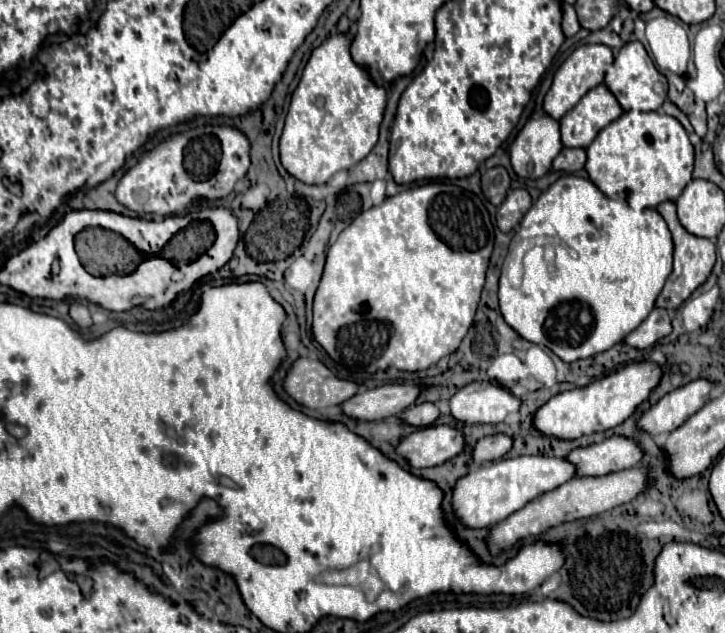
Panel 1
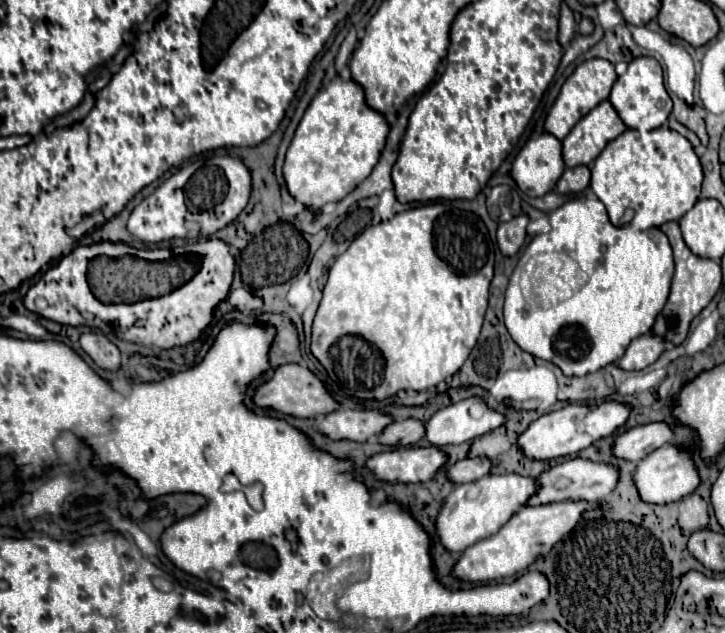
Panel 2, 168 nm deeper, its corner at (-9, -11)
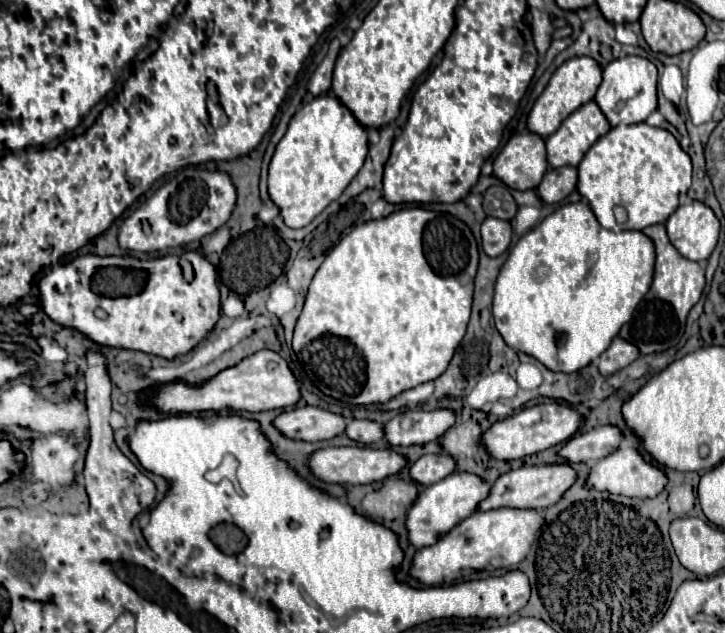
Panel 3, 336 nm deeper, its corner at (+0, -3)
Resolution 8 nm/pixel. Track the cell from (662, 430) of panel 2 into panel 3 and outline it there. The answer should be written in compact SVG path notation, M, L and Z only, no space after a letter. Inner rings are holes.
M597 426L589 432L575 434L559 450L559 456L567 464L585 464L589 460L599 460L617 450L621 442L619 428L615 426Z

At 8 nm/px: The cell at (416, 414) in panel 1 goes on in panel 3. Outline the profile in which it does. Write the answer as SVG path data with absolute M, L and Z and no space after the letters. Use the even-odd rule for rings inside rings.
M349 420L345 436L361 444L375 444L383 440L383 426L371 420Z

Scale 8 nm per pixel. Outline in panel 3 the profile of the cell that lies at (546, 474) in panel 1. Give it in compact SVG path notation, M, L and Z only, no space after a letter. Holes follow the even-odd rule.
M453 472L447 478L439 480L437 484L427 486L407 512L405 528L407 528L409 542L415 548L425 548L435 544L439 536L447 534L457 522L461 522L463 518L471 516L477 510L477 504L487 498L489 488L491 486L487 482L483 482L479 476L469 472Z

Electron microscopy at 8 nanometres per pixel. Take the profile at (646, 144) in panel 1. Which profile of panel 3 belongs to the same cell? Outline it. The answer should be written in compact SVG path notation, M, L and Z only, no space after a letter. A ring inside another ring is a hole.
M645 122L615 126L601 136L577 166L577 190L591 206L599 224L607 230L643 230L653 224L665 224L677 210L681 198L692 183L692 162L671 132L653 128ZM623 206L629 214L625 226L619 226L613 208Z

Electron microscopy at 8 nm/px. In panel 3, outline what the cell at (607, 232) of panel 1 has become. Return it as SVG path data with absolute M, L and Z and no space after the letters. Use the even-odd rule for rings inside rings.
M577 202L561 206L545 224L521 236L507 260L499 272L491 308L505 344L515 352L537 358L553 372L577 372L599 358L619 334L619 328L631 320L653 280L655 246L643 232L601 228L591 208L585 202Z

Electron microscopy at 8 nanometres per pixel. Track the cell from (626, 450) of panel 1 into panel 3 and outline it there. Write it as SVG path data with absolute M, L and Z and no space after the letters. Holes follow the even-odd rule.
M551 464L551 466L523 466L519 470L511 470L507 474L501 474L493 488L489 490L489 496L481 500L477 506L479 512L495 510L495 508L519 508L519 510L545 510L557 500L563 498L565 490L575 482L577 474L569 464Z

